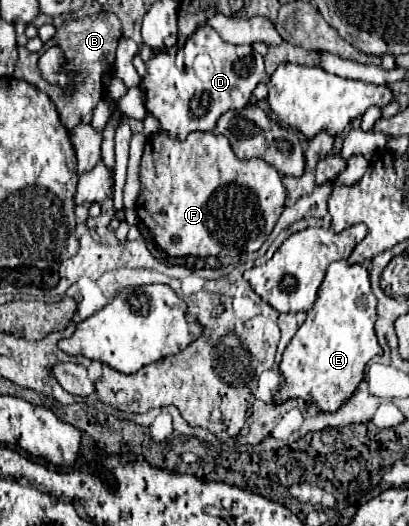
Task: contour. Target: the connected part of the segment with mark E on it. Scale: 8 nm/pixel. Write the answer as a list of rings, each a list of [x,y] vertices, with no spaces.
[[[346,260],[332,262],[328,266],[324,282],[318,288],[314,308],[308,312],[306,322],[298,328],[294,340],[286,346],[282,354],[280,372],[284,374],[284,386],[278,390],[274,400],[282,404],[290,398],[300,398],[306,404],[314,404],[320,412],[336,412],[362,382],[364,366],[368,364],[368,360],[376,354],[382,354],[382,348],[374,334],[374,322],[376,322],[376,296],[372,294],[366,268],[362,268],[360,264],[348,264]]]

